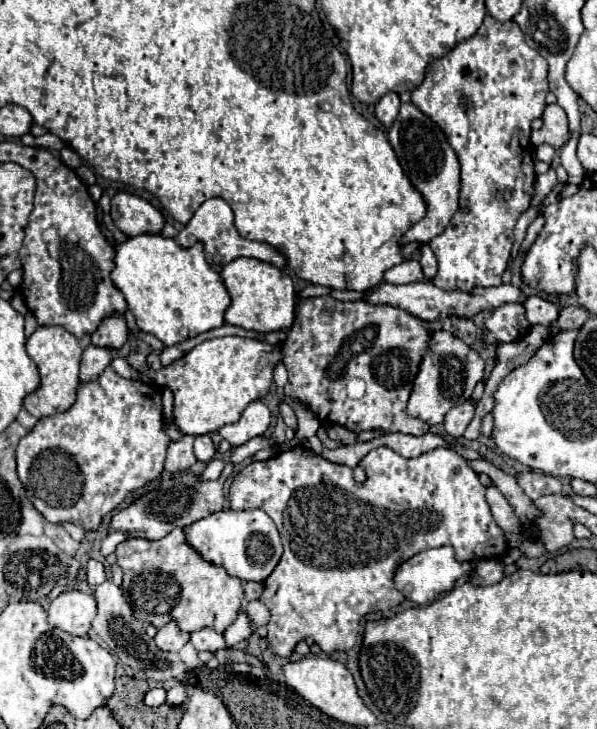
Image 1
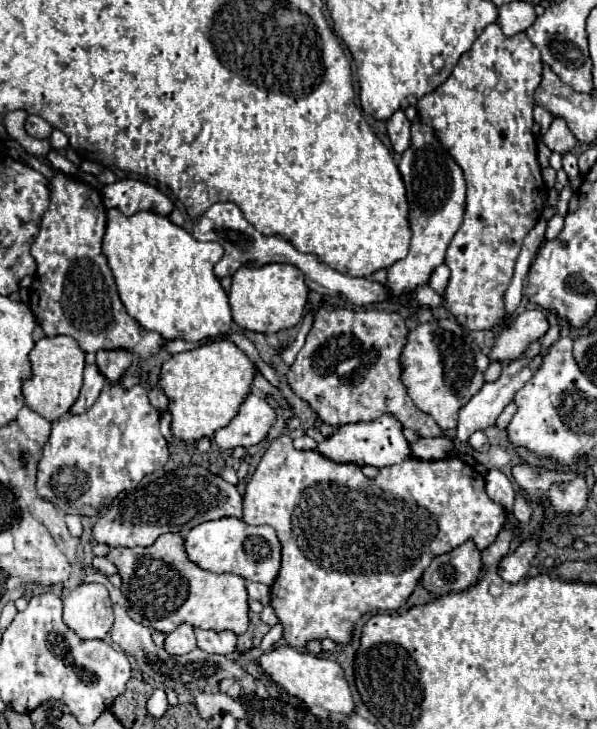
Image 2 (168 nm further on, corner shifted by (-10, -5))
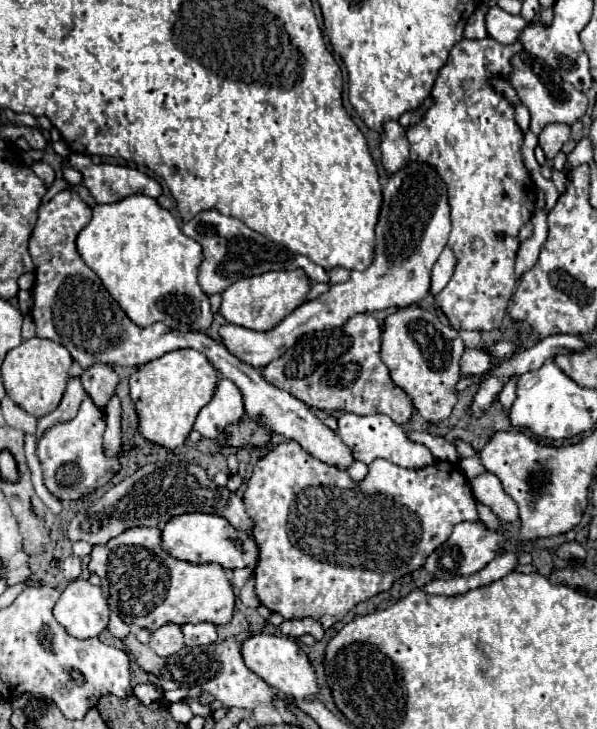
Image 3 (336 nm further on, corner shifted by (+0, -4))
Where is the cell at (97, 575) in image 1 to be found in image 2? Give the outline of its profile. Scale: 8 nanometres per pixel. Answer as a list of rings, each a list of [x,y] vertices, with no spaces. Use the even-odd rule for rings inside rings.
[[[103,583],[75,587],[63,599],[63,621],[81,639],[103,639],[113,625],[113,607]]]

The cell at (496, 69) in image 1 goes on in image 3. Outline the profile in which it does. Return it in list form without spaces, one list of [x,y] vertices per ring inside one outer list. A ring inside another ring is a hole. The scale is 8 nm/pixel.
[[[493,38],[485,40],[461,40],[449,54],[447,64],[439,72],[439,78],[433,88],[435,104],[427,110],[427,116],[417,124],[405,128],[391,120],[385,124],[385,132],[381,136],[381,164],[391,176],[397,168],[405,168],[409,162],[409,144],[411,144],[411,160],[421,160],[437,170],[441,180],[447,186],[449,206],[451,206],[451,234],[449,246],[457,256],[457,268],[451,276],[449,284],[435,294],[435,306],[443,310],[455,330],[495,330],[501,326],[501,320],[507,312],[513,288],[517,284],[513,266],[515,254],[519,250],[519,230],[529,222],[535,210],[535,194],[537,188],[523,164],[523,132],[517,126],[513,114],[513,104],[509,104],[501,94],[489,86],[489,78],[507,76],[511,72],[511,56],[521,52],[521,44],[515,42],[511,46],[499,44]]]

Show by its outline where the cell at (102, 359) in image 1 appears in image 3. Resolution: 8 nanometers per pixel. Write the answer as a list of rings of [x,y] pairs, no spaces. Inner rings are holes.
[[[71,378],[67,382],[67,390],[65,390],[65,396],[63,396],[61,404],[53,412],[49,412],[47,416],[43,416],[43,418],[37,420],[37,438],[41,438],[47,428],[75,418],[75,414],[77,414],[79,404],[81,404],[83,398],[85,398],[85,390],[81,386],[81,380],[79,378]]]

